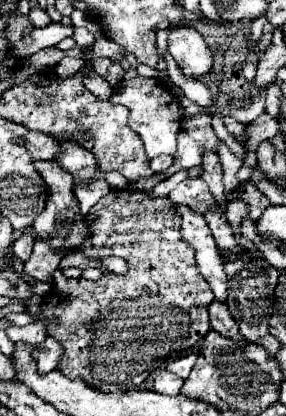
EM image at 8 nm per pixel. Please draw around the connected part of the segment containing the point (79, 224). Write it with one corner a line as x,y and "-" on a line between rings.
37,162
35,168
47,184
49,198
47,198
45,210
33,222
33,232
37,238
49,240
49,244
53,244
53,248
61,248
63,256
77,252
73,246
75,242
89,242
89,224
87,224
87,218
79,210
79,200
73,192
73,188
75,188
73,176
67,170
63,170
57,162

